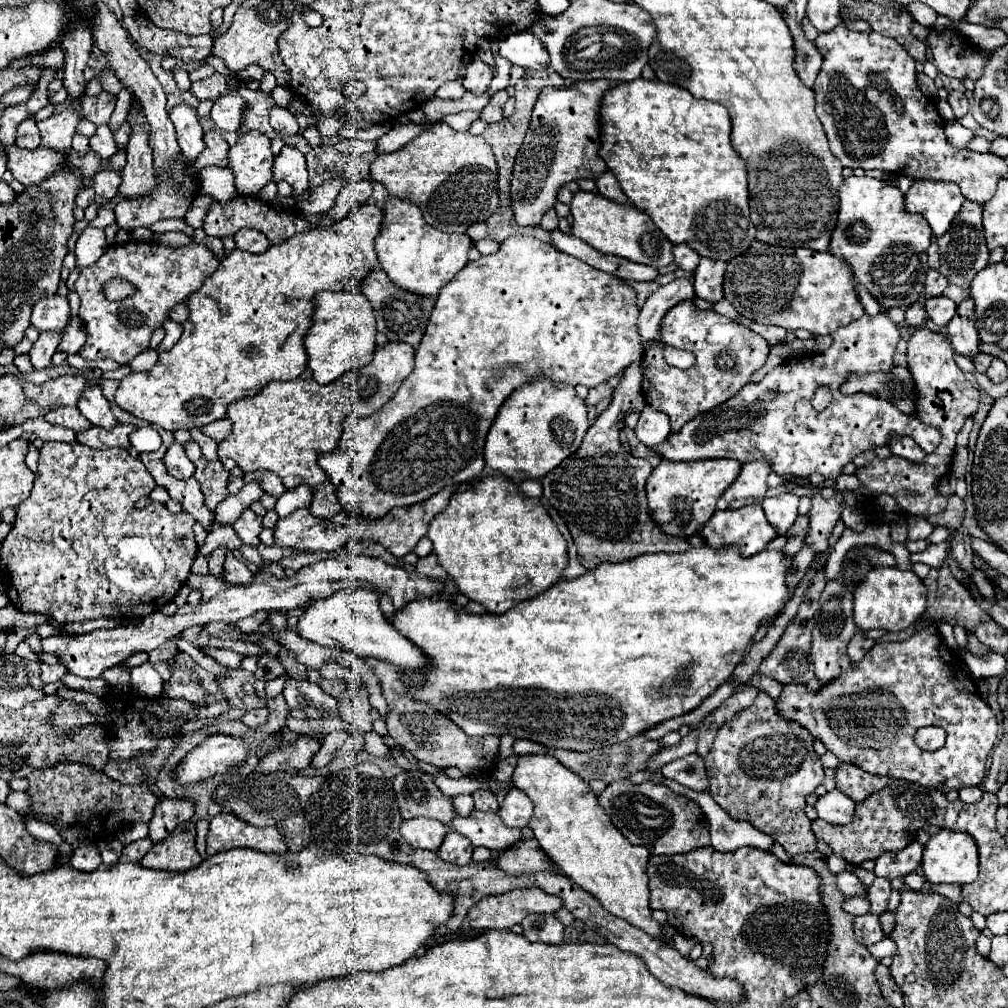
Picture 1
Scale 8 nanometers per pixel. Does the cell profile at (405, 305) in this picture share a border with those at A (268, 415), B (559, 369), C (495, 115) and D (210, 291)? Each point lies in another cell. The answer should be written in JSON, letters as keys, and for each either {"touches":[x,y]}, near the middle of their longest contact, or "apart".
{"A":{"touches":[403,342]},"B":{"touches":[428,322]},"C":"apart","D":{"touches":[365,276]}}

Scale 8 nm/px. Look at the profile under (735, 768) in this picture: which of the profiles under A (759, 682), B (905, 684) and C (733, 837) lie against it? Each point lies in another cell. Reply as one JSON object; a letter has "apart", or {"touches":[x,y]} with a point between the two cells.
{"A":{"touches":[767,695]},"B":{"touches":[791,720]},"C":{"touches":[740,820]}}

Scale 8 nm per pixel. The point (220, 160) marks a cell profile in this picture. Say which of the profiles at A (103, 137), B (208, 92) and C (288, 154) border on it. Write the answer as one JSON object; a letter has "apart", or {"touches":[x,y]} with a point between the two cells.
{"A":"apart","B":"apart","C":"apart"}

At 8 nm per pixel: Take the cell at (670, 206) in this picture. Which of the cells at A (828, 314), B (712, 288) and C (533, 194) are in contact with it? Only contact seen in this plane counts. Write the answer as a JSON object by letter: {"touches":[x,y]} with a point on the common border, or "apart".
{"A":{"touches":[741,252]},"B":{"touches":[713,258]},"C":{"touches":[600,128]}}

